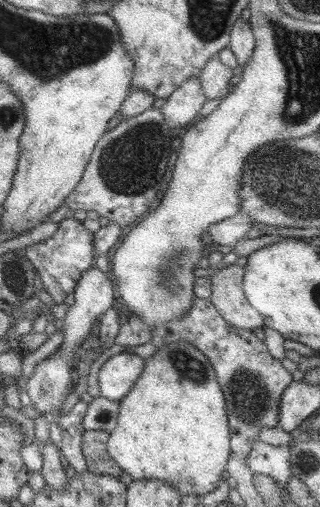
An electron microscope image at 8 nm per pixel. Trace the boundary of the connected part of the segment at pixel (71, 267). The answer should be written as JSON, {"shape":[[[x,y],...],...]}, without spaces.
{"shape":[[[70,215],[57,224],[57,230],[45,242],[31,244],[24,249],[24,256],[35,268],[43,290],[49,294],[56,309],[60,309],[60,305],[63,305],[66,294],[73,294],[73,287],[79,275],[94,264],[95,255],[92,254],[92,251],[92,232],[85,229]]]}

